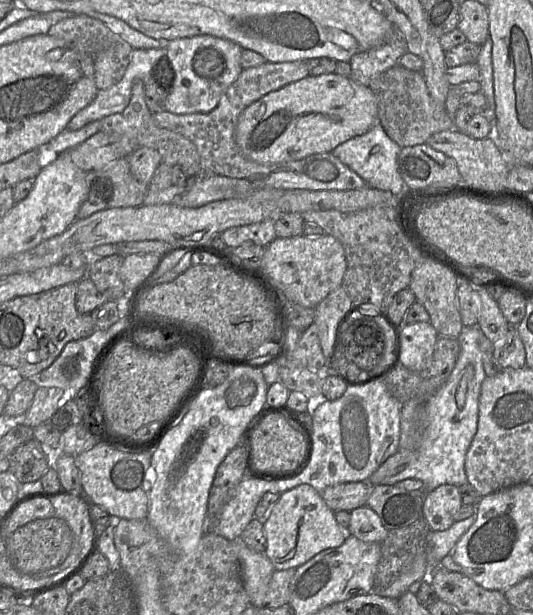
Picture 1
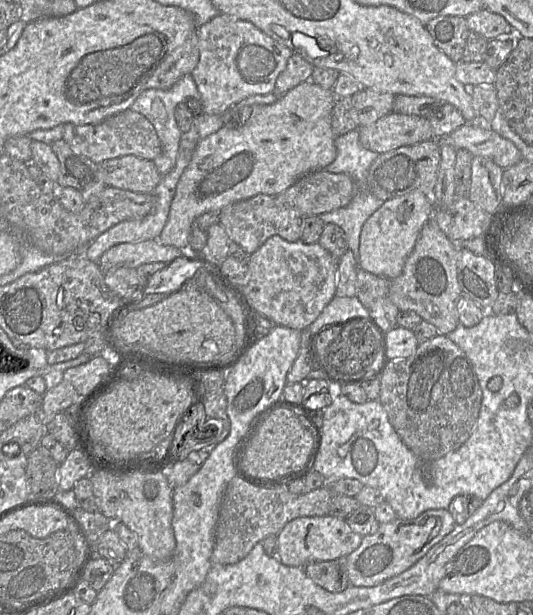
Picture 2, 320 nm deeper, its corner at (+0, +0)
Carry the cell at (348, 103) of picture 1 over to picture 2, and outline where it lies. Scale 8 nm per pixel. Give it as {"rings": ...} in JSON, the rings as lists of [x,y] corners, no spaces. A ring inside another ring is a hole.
{"rings":[[[309,80],[289,90],[272,104],[251,104],[245,108],[234,108],[238,110],[233,113],[231,124],[224,125],[197,143],[191,161],[177,183],[168,219],[158,241],[188,252],[191,226],[198,216],[210,211],[220,211],[230,204],[258,194],[275,196],[305,174],[326,168],[337,156],[337,137],[331,126],[331,114],[336,100],[332,89],[324,89]]]}

